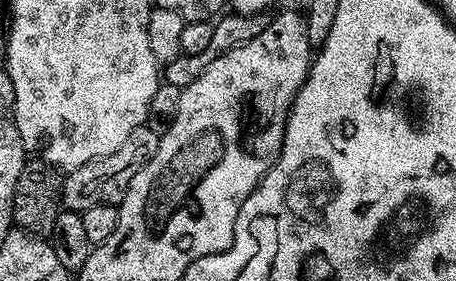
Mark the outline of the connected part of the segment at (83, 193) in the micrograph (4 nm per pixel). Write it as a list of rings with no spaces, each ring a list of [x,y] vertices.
[[[148,125],[137,127],[129,135],[128,141],[116,149],[116,153],[108,153],[108,157],[100,157],[80,165],[75,171],[69,172],[68,177],[61,180],[61,206],[67,211],[82,212],[84,209],[93,209],[95,205],[117,205],[126,196],[128,185],[143,167],[147,159],[155,155],[159,147],[160,137]]]

